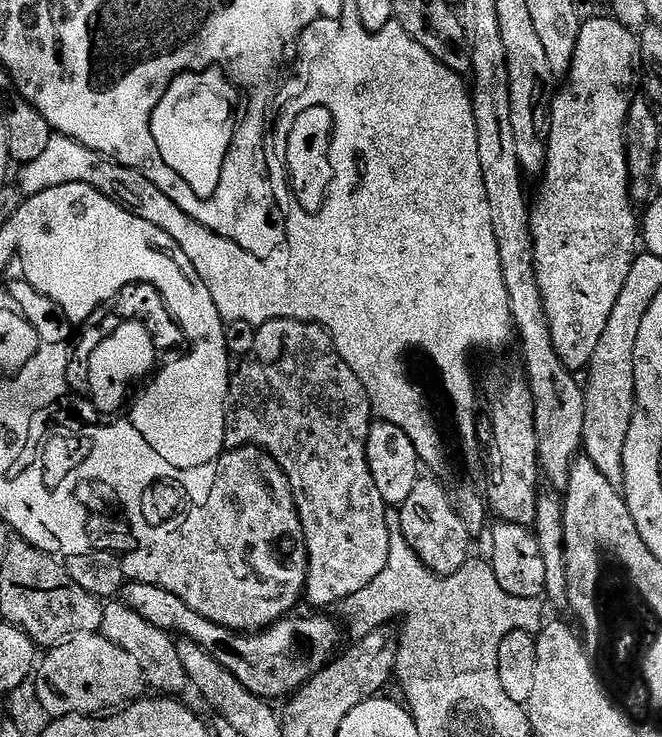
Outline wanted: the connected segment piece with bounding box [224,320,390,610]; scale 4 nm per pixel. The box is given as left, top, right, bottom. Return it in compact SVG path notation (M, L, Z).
M271 320L259 325L254 338L254 350L239 361L240 369L235 369L228 385L228 400L224 403L224 446L225 449L254 447L270 453L278 462L278 466L286 474L292 487L294 502L298 506L298 518L304 531L304 549L308 552L308 577L304 594L307 603L312 603L316 610L328 610L331 604L343 605L346 598L358 594L358 590L366 590L382 570L386 570L386 562L390 558L390 530L386 526L386 510L382 494L378 494L378 486L374 486L374 478L370 474L370 466L366 458L366 442L370 434L370 426L374 423L372 403L366 394L366 386L350 370L346 358L334 346L330 335L321 324L307 324L301 320Z

